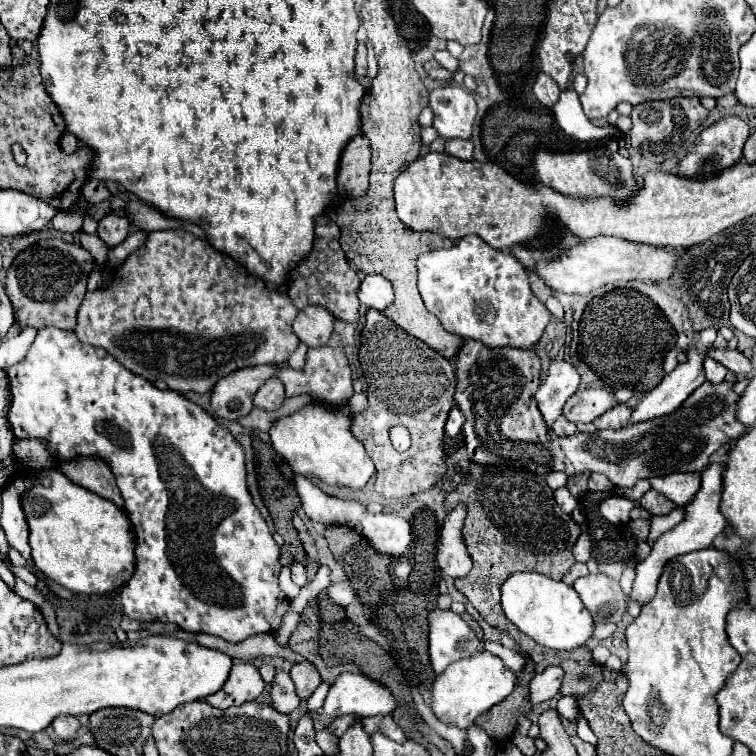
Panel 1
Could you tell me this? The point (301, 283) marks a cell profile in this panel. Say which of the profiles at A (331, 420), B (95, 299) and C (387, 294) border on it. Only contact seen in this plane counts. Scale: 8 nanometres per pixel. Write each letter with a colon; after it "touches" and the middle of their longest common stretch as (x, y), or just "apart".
A: apart
B: touches (292, 303)
C: touches (357, 291)

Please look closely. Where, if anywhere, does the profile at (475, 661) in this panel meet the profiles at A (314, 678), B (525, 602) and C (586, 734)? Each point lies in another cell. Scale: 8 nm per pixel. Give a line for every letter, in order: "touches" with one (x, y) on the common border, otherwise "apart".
A: apart
B: apart
C: apart

